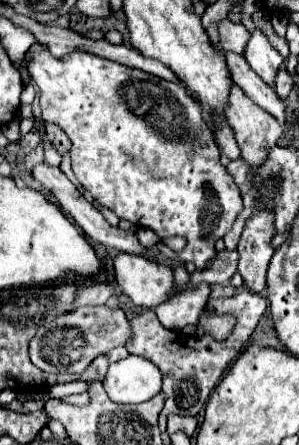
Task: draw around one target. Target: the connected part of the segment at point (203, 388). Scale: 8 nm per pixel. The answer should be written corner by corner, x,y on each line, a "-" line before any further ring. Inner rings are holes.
242,290
230,298
212,298
206,308
208,310
216,310
216,312
230,312
236,316
236,328
232,332
232,336
224,342
214,342
208,334
204,334
200,340
194,336
184,336
180,332
174,330
166,330
160,320
156,318
156,314
152,310
142,310
140,314
136,314
130,320
132,326
132,340
128,342
128,352
148,358
152,360
160,372
164,374
164,384
162,384
162,392
168,396
166,404
160,412
160,422
166,422
166,418
170,414
178,414
178,416
198,416
198,412
204,408
204,404
210,398
210,392
218,386
218,382
222,380
226,368
238,358
238,354
242,352
244,344
248,342
248,338
252,336
258,320
262,318
262,314
266,312
266,300
250,290

